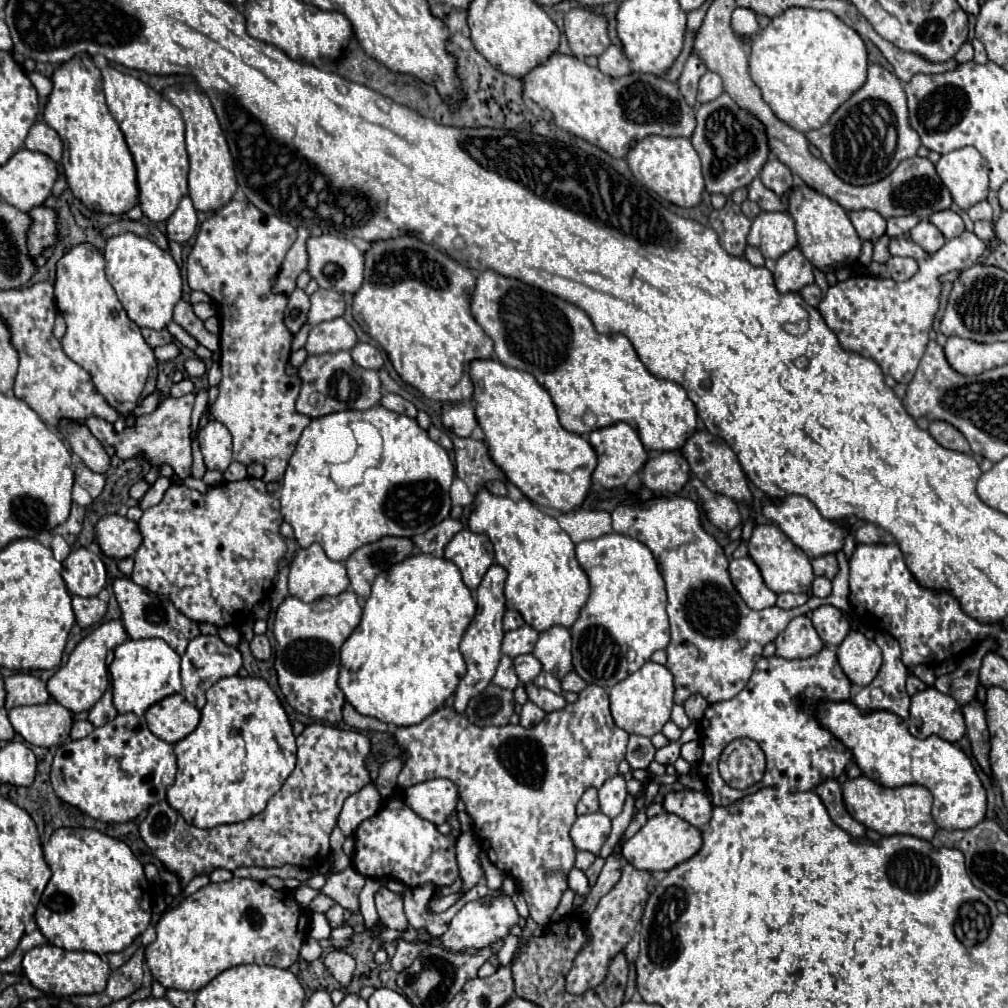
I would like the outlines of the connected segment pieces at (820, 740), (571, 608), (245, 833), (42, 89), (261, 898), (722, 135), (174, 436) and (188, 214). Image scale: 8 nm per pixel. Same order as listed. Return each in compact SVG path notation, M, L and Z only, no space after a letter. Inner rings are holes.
M824 647L820 653L808 657L808 659L782 659L782 657L762 657L756 663L756 669L748 681L748 685L744 687L744 691L740 691L734 699L728 701L718 701L712 703L702 719L702 747L704 747L704 757L702 757L702 779L706 783L706 787L712 793L712 803L718 805L730 805L734 801L738 801L746 794L752 794L763 787L786 787L790 793L796 791L810 791L814 787L818 787L820 783L824 783L826 779L836 779L846 763L852 759L850 751L824 727L818 725L818 721L804 713L800 703L810 703L816 699L834 699L834 701L842 701L850 697L850 687L852 683L848 681L848 677L844 677L844 671L840 669L840 665L836 665L836 653L828 647ZM740 737L748 737L754 739L764 755L766 755L766 775L759 783L749 787L746 791L732 789L730 785L726 785L718 773L718 759L720 753L724 751L724 747Z
M480 489L468 527L490 537L496 563L508 571L504 587L506 607L516 609L540 633L554 625L566 629L574 625L588 601L588 577L574 557L574 543L554 517L536 509L528 499L516 503L510 497L496 497Z
M312 723L296 737L296 745L296 769L268 801L268 807L244 823L198 829L188 825L168 801L160 801L148 809L146 819L140 823L140 837L182 879L182 887L196 875L210 875L214 869L234 871L250 865L276 867L286 863L318 869L328 859L330 831L336 825L344 797L370 783L368 769L364 767L364 757L370 753L370 739L358 731Z
M28 71L26 75L28 75L28 79L32 81L32 85L36 87L36 91L38 91L40 97L48 97L48 95L50 95L50 91L52 91L52 81L50 81L48 77L44 77L44 75L36 73L36 71Z
M230 879L222 883L208 883L196 893L188 895L178 907L170 909L156 923L156 939L146 947L146 965L150 967L152 977L166 989L180 991L200 991L222 971L242 965L272 965L288 969L298 961L300 947L306 937L310 915L302 909L290 891L276 891L266 883L254 879Z
M726 93L696 109L696 129L690 141L700 155L708 193L732 195L736 189L748 187L770 155L764 125L760 125L750 113L744 113L744 109L740 109Z
M194 393L182 395L182 397L166 397L154 413L150 415L142 415L136 419L136 423L132 427L126 427L124 431L116 433L114 425L110 425L104 419L98 417L90 417L86 421L86 427L92 431L92 435L102 443L102 445L112 445L116 449L116 455L120 459L134 459L134 457L142 457L144 461L148 461L152 467L162 467L162 465L170 465L174 469L174 473L180 479L190 477L190 467L192 467L192 449L190 449L190 415L192 415L192 405L194 405Z
M184 197L178 209L174 211L174 215L168 219L168 239L176 243L184 243L196 233L196 227L198 227L196 209L192 205L192 199Z

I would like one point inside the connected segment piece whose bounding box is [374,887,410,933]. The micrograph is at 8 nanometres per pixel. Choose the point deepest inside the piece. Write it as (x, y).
(389, 905)

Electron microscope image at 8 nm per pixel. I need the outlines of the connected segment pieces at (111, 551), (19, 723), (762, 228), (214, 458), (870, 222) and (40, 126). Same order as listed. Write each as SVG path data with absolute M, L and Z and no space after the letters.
M120 515L102 517L96 525L96 537L98 537L100 549L114 559L132 557L142 543L138 523Z
M56 701L32 707L16 707L8 715L14 731L32 745L54 747L62 745L70 737L72 713Z
M762 211L750 227L748 245L762 251L766 259L778 259L792 247L796 247L794 219L788 211Z
M210 419L208 425L200 431L200 449L204 455L206 469L224 471L232 463L232 435L230 431Z
M850 211L850 221L858 231L860 239L876 241L886 233L886 219L876 211Z
M36 121L32 125L32 129L26 137L26 147L52 157L56 163L62 159L62 141L60 141L58 133L52 127L48 127L46 123Z

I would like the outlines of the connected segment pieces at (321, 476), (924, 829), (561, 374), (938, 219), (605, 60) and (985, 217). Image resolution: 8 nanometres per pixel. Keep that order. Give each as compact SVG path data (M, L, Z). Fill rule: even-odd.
M382 405L365 411L347 409L312 419L302 431L282 479L280 513L292 525L302 549L320 543L332 561L344 563L358 547L380 537L414 537L444 521L452 507L448 495L452 479L454 465L448 453L420 429L416 419L388 411ZM358 421L372 423L380 429L380 463L362 473L360 485L344 489L332 481L330 465L346 463L354 457L358 441L352 423Z
M862 775L862 777L846 781L842 785L842 789L844 789L844 805L846 805L848 813L856 821L866 825L868 829L874 829L880 835L902 833L902 835L912 835L912 837L932 841L934 831L936 831L936 823L930 815L932 793L928 789L924 789L922 785L904 785L904 787L888 789Z
M492 269L476 275L476 287L470 297L470 309L484 333L494 341L494 353L506 367L528 371L550 393L560 423L566 431L588 435L594 429L614 423L628 423L642 439L646 451L676 451L682 449L686 439L696 431L696 405L688 399L686 391L674 383L654 377L638 359L626 335L602 335L594 329L590 317L576 305L526 285L518 279L504 277Z
M946 209L946 211L938 211L930 217L930 221L942 231L942 235L946 239L954 239L958 237L962 231L964 231L964 221L958 213L954 213L952 209Z
M610 45L600 57L598 57L598 67L604 75L608 77L624 77L630 73L628 59L624 57L622 49L616 45Z
M980 201L968 211L968 215L972 221L992 221L992 207L988 205L988 201Z

